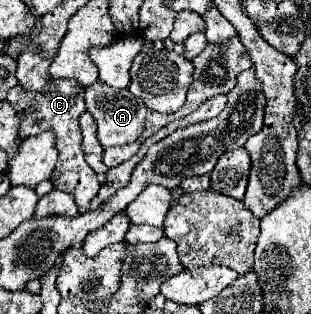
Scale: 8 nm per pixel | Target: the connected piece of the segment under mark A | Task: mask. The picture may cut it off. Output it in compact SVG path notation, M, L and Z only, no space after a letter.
M97 80L95 84L85 88L85 104L87 104L87 112L95 118L97 136L99 136L99 142L103 148L127 146L127 144L139 140L139 136L143 134L143 124L147 120L149 108L143 104L143 100L139 100L137 96L131 96L131 92L127 88L115 90Z

